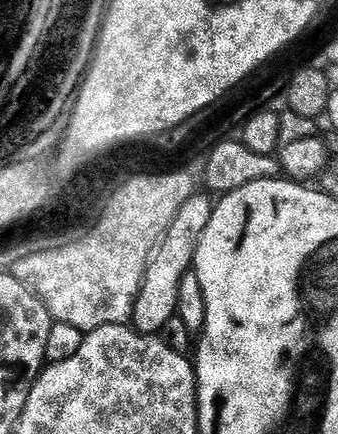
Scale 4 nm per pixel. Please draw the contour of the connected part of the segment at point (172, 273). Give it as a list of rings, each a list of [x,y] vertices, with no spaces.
[[[195,195],[187,199],[183,207],[179,207],[179,215],[175,215],[171,227],[165,232],[161,244],[157,246],[157,252],[153,254],[133,308],[131,325],[139,333],[160,334],[165,324],[172,317],[178,316],[177,304],[181,301],[181,284],[185,281],[185,272],[193,269],[199,239],[203,231],[207,231],[207,223],[211,223],[214,202],[208,196],[205,197]]]

